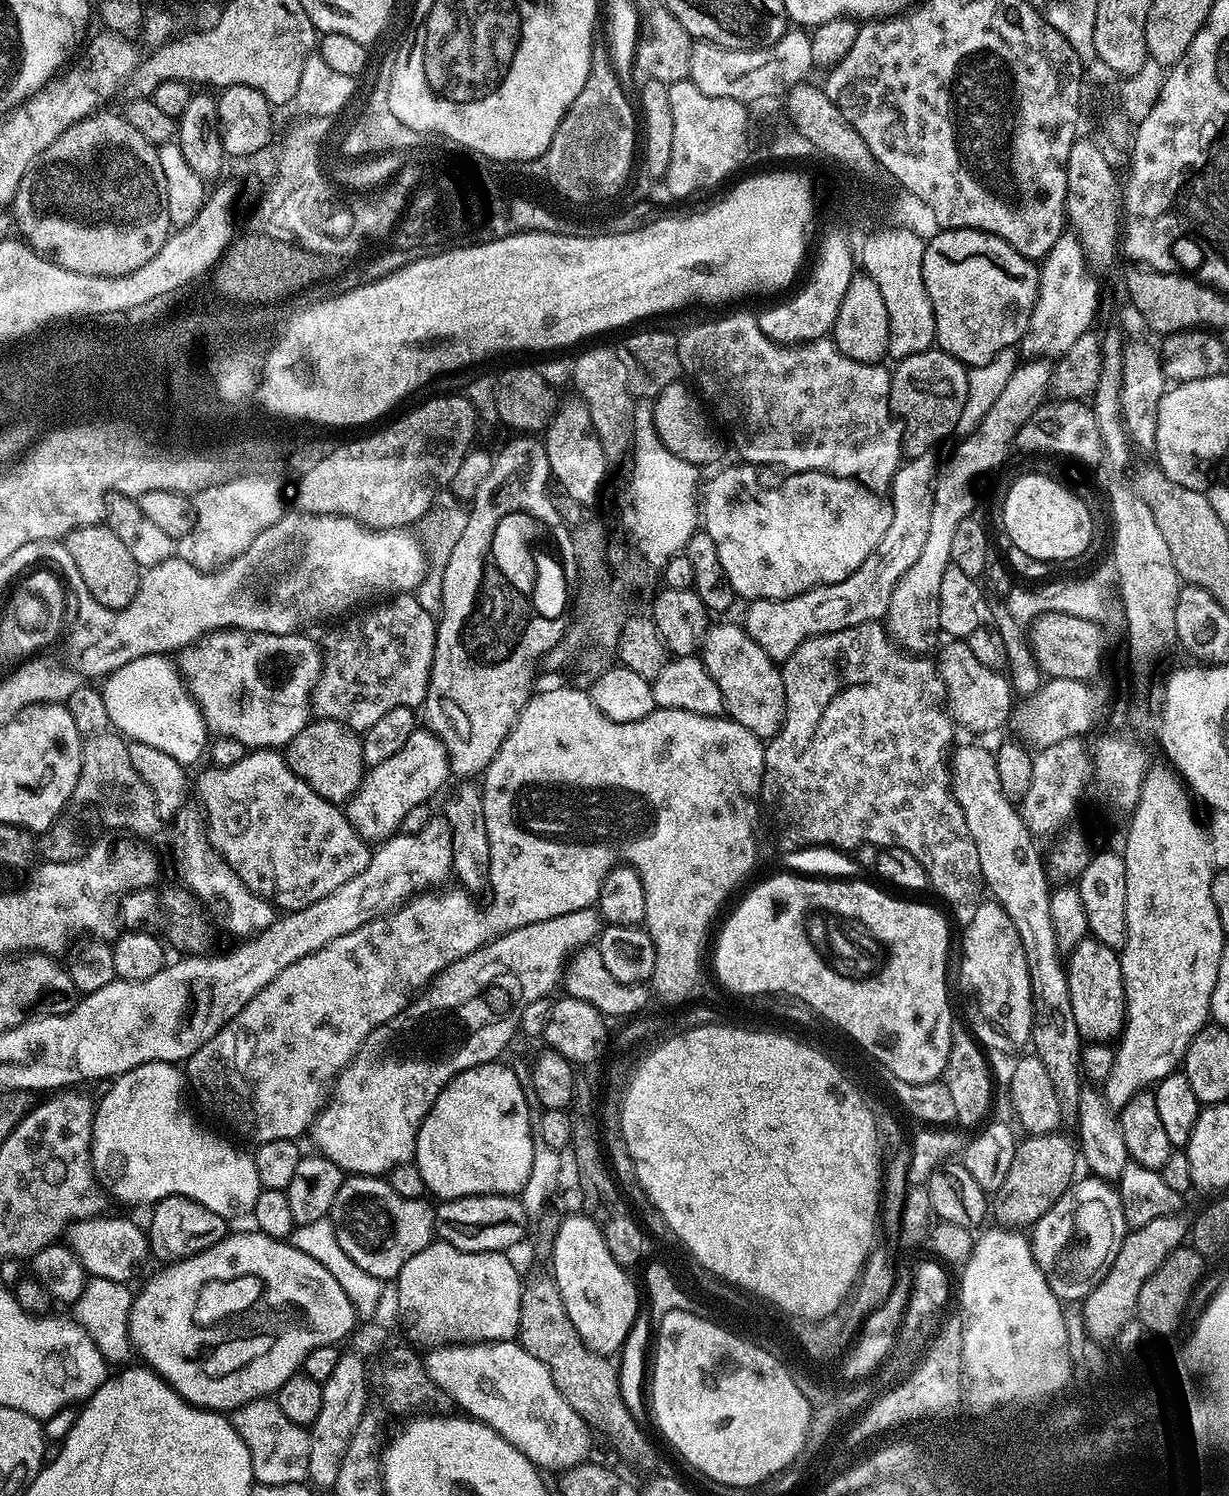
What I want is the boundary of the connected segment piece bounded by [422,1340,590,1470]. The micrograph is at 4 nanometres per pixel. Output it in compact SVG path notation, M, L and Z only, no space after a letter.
M516 1340L455 1343L448 1342L443 1346L433 1347L433 1352L428 1357L425 1355L422 1361L430 1378L445 1392L453 1405L460 1407L457 1409L461 1413L490 1426L541 1470L565 1470L589 1459L589 1427L576 1413L574 1406L570 1406L566 1398L562 1398L562 1394L554 1386L554 1378L550 1378L550 1370L546 1370L546 1366L542 1366L542 1362L534 1358L534 1354L527 1352Z

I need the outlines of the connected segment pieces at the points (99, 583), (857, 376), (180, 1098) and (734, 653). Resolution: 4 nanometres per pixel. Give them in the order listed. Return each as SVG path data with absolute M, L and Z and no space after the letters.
M107 523L87 524L75 528L63 539L64 551L70 554L74 566L78 566L78 574L82 574L82 582L86 582L86 590L103 608L124 608L133 600L140 589L142 569L134 562L130 550L119 540L118 534L108 528Z
M740 312L737 316L724 316L721 320L712 320L709 324L700 324L697 328L688 328L684 333L679 333L678 343L680 346L680 366L681 369L685 373L688 372L692 376L696 376L696 384L695 387L698 389L700 387L699 395L703 397L705 401L706 399L712 403L712 408L714 411L720 415L720 420L725 424L726 427L732 431L732 440L736 443L736 448L740 451L739 459L741 461L747 462L749 465L752 464L777 464L780 468L788 468L789 473L793 472L815 472L817 474L823 474L825 477L829 476L837 476L838 478L846 478L849 480L857 480L859 484L862 486L866 486L871 492L878 492L881 494L887 493L892 486L892 479L894 478L894 474L896 473L897 468L900 467L902 463L902 425L899 420L895 419L892 415L892 407L890 406L890 386L892 385L892 373L889 369L885 367L883 363L878 364L867 364L866 362L854 362L854 358L846 358L846 354L842 354L842 350L838 350L838 346L833 344L831 339L825 338L823 340L810 340L807 344L776 344L770 338L766 338L766 334L762 334L762 330L760 329L759 319L755 315L747 316L746 313Z
M151 1060L126 1074L115 1077L107 1085L108 1093L99 1097L92 1127L92 1164L106 1181L111 1195L124 1204L151 1206L167 1196L185 1196L214 1214L231 1218L251 1213L261 1192L255 1159L216 1132L203 1128L192 1117L184 1101L186 1080L175 1063Z
M713 623L704 636L702 659L710 678L714 678L718 690L722 690L727 719L746 726L746 730L760 737L761 741L767 742L777 736L784 726L786 714L784 674L777 661L771 660L766 650L762 650L739 623Z

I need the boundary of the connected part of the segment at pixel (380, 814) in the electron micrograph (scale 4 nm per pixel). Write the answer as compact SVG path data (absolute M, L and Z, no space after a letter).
M418 726L414 734L406 738L406 746L402 746L402 750L394 754L394 758L388 758L382 766L374 766L365 771L360 789L346 805L346 815L363 840L389 840L401 831L402 818L406 818L406 814L410 814L414 806L428 804L431 796L436 796L443 790L447 780L450 780L450 769L446 746L427 727Z

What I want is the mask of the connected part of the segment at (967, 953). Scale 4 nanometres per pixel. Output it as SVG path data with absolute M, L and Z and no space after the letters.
M995 902L987 903L977 903L971 909L972 917L964 928L964 937L960 940L960 984L972 999L968 1012L972 1015L970 1028L976 1040L985 1049L997 1048L998 1051L1004 1052L1007 1048L1027 1045L1032 1035L1030 970L1026 966L1026 950L1022 950L1022 938L1018 938L1018 930L1012 924L1012 919L1008 917L1002 905Z

